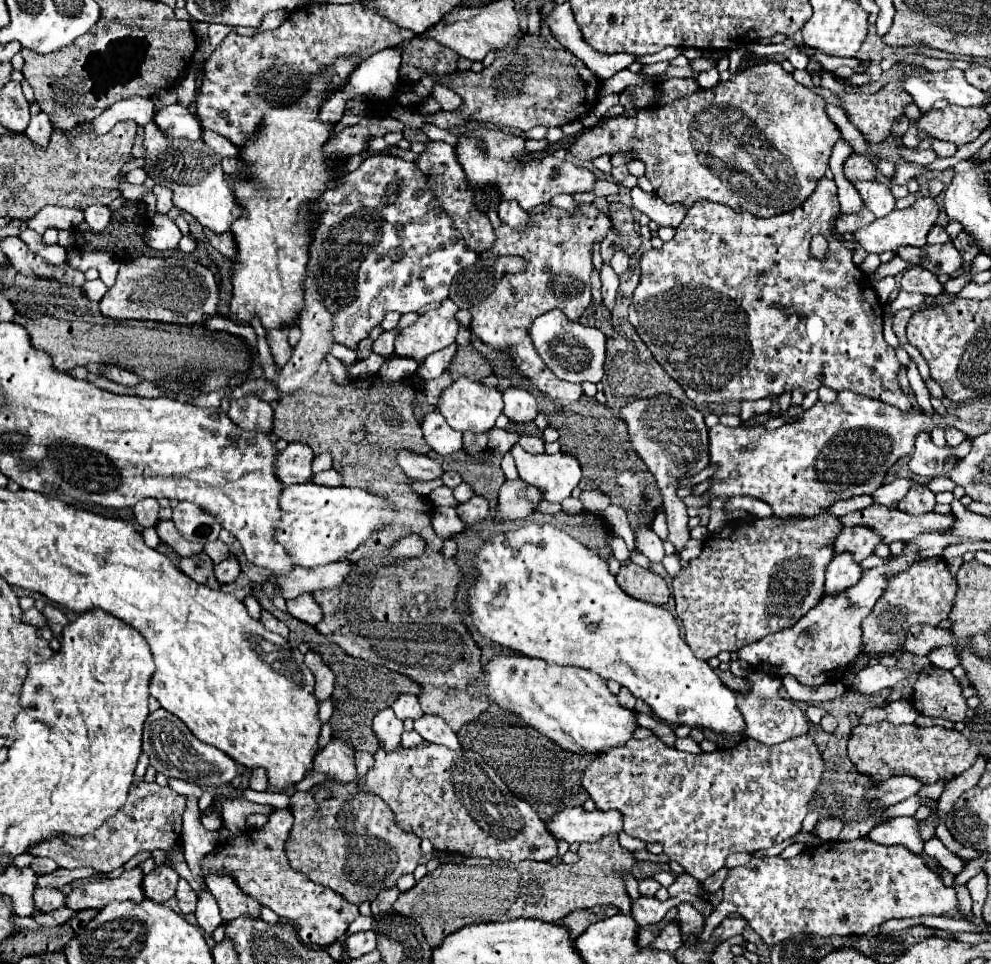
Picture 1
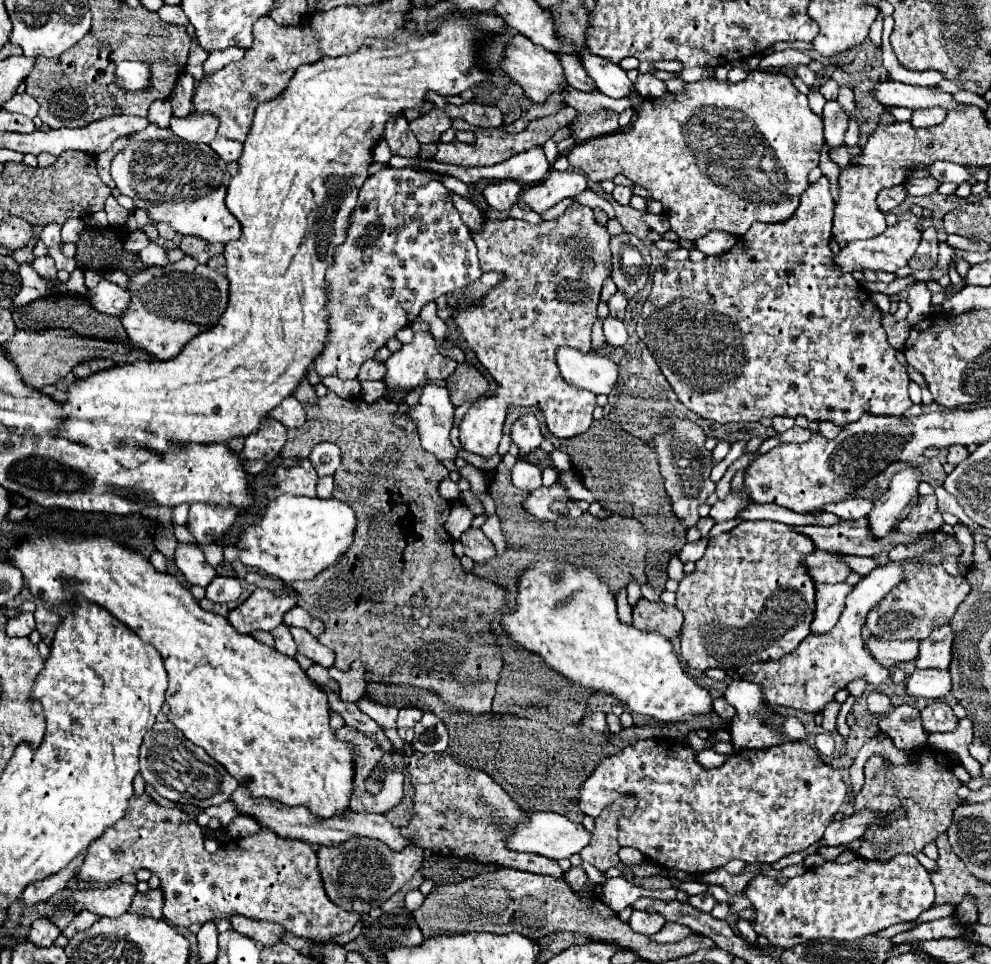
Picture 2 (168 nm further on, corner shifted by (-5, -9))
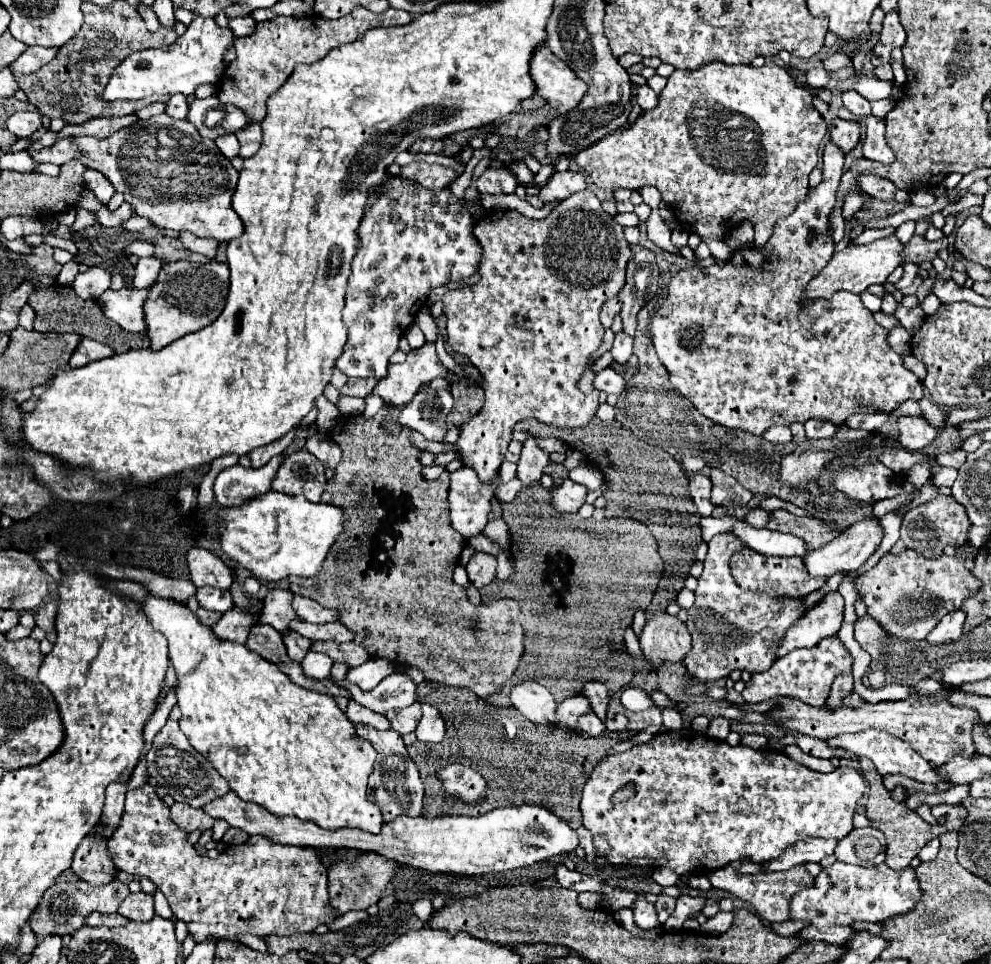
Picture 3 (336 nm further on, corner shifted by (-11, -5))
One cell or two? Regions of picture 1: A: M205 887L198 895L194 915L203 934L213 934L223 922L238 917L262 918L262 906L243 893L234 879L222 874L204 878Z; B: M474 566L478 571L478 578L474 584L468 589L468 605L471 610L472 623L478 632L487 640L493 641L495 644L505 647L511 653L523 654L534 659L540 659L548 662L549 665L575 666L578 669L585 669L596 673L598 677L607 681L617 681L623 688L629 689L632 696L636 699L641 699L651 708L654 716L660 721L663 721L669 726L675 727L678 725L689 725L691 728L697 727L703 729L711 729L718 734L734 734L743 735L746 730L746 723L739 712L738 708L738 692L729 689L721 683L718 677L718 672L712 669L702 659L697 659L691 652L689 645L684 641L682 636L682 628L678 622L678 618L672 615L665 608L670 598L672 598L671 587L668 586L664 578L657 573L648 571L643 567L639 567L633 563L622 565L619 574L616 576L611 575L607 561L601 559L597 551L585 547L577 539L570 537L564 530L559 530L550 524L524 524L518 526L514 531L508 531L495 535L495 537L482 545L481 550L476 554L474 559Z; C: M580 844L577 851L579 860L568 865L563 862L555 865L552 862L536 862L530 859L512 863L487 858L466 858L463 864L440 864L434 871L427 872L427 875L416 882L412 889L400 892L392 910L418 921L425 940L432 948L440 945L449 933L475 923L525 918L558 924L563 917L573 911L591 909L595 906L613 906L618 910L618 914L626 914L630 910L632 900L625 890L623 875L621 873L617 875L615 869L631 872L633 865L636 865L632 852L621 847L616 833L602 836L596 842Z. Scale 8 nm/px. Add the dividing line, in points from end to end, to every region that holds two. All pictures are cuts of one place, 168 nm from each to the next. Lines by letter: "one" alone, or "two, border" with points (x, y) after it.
A: two, border (205, 886), (215, 899), (223, 921)
B: two, border (616, 576), (616, 582), (634, 598), (664, 606)
C: one

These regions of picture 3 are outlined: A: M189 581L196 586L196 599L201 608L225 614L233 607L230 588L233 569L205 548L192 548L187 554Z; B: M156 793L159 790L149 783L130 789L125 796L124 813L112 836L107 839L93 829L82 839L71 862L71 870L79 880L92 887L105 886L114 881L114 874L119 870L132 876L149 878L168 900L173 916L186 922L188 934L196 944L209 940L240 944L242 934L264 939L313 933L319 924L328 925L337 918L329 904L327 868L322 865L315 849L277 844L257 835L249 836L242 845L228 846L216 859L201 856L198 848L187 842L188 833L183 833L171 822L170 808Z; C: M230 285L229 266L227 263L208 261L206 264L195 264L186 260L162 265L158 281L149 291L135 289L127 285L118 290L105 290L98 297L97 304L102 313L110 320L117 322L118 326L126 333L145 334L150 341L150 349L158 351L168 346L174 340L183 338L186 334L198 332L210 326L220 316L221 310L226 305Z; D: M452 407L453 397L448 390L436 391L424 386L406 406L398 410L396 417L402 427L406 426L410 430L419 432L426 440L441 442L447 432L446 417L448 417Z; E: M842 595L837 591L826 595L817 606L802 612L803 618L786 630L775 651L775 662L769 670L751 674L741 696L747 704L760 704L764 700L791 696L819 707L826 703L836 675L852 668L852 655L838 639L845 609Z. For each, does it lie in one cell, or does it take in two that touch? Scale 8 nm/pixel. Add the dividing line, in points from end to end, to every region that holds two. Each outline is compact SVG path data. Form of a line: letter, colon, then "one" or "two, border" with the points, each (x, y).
A: two, border (196, 588), (201, 585), (211, 585), (214, 588), (228, 591)
B: two, border (107, 839), (107, 852), (118, 870)
C: two, border (149, 291), (142, 307), (147, 334)
D: one
E: two, border (836, 636), (828, 636), (811, 647), (797, 648), (775, 659)

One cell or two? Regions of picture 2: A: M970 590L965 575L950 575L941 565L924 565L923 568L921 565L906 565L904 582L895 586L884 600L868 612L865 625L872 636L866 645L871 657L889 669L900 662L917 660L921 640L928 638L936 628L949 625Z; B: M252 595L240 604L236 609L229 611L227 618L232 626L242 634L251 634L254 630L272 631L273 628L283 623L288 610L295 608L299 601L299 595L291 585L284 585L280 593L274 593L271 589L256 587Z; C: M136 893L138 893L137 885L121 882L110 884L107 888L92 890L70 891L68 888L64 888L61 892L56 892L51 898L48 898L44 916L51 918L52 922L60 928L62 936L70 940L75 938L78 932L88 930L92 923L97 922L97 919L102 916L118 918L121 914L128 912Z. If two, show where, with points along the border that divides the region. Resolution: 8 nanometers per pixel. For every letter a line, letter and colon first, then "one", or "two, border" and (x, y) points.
A: two, border (872, 636), (889, 640), (917, 638), (920, 641)
B: one
C: two, border (101, 916), (98, 913), (84, 909), (63, 928), (63, 931)

